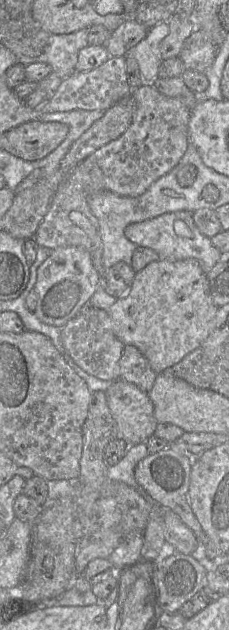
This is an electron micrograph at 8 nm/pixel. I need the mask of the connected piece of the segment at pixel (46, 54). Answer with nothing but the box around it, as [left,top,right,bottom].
[17,29,89,79]

